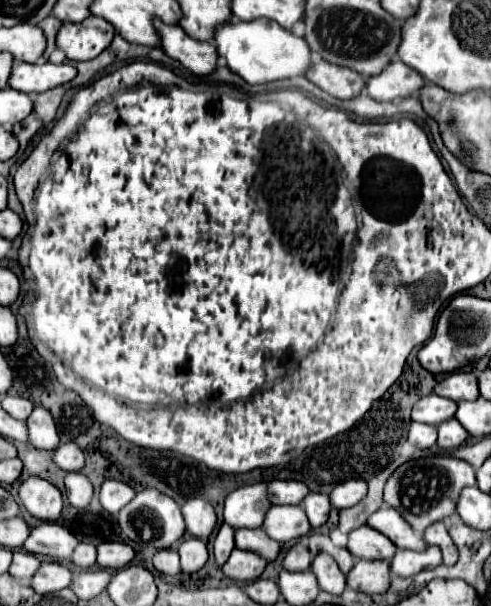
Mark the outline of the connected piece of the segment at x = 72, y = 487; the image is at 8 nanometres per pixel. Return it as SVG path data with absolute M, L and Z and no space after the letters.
M68 472L66 478L64 478L64 484L66 484L66 494L68 494L68 500L74 508L86 508L92 500L92 484L90 480L82 474L82 472Z

